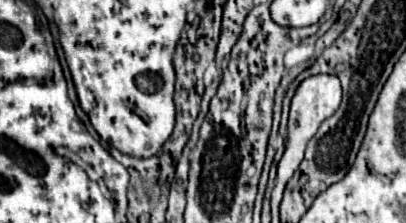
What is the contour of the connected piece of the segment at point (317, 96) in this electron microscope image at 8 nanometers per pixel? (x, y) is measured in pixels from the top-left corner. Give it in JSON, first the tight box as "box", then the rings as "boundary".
{"box":[278,74,340,172],"boundary":[[[316,74],[316,76],[310,76],[298,84],[298,88],[292,96],[286,150],[278,162],[278,172],[294,172],[300,166],[300,162],[304,158],[302,140],[310,140],[316,134],[320,124],[336,112],[338,102],[340,102],[340,80],[334,74]]]}

